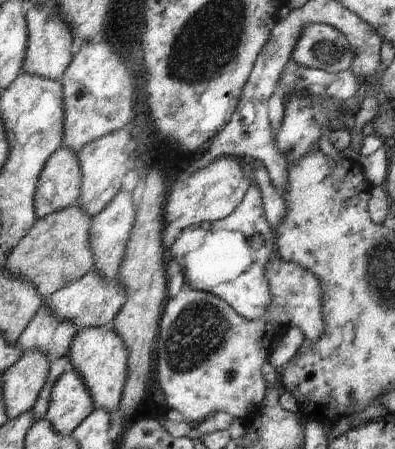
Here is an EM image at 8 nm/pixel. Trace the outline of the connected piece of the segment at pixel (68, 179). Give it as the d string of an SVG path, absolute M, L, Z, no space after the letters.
M63 145L46 162L40 174L34 205L36 217L43 218L79 201L82 174L77 153Z

